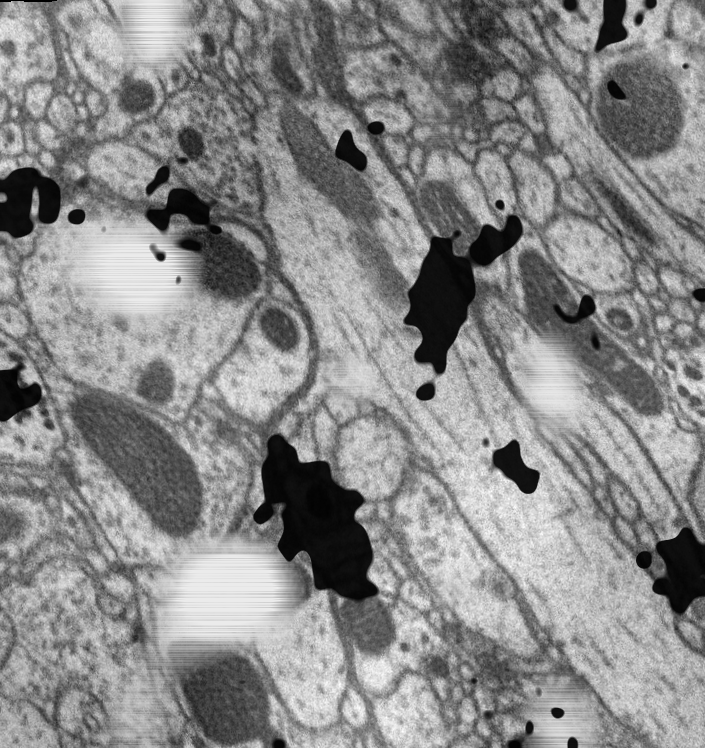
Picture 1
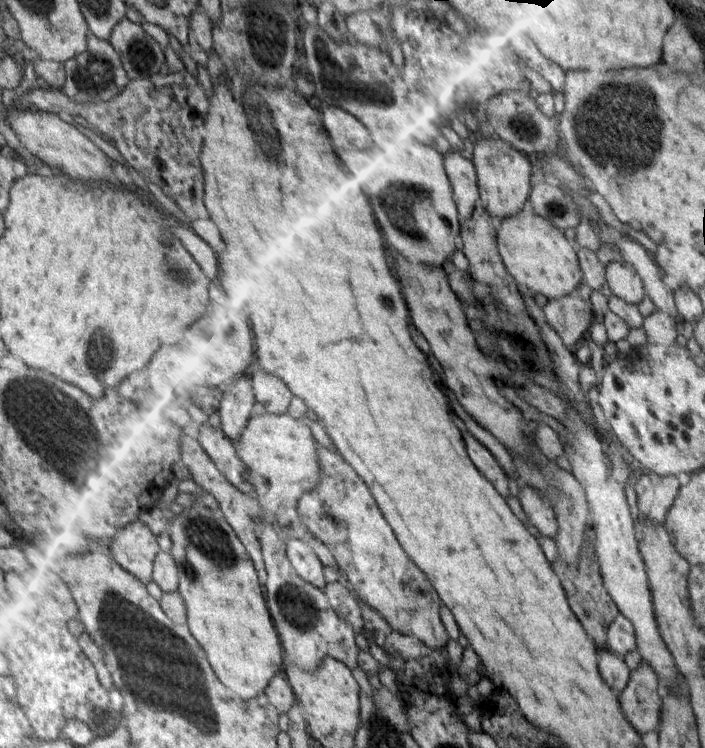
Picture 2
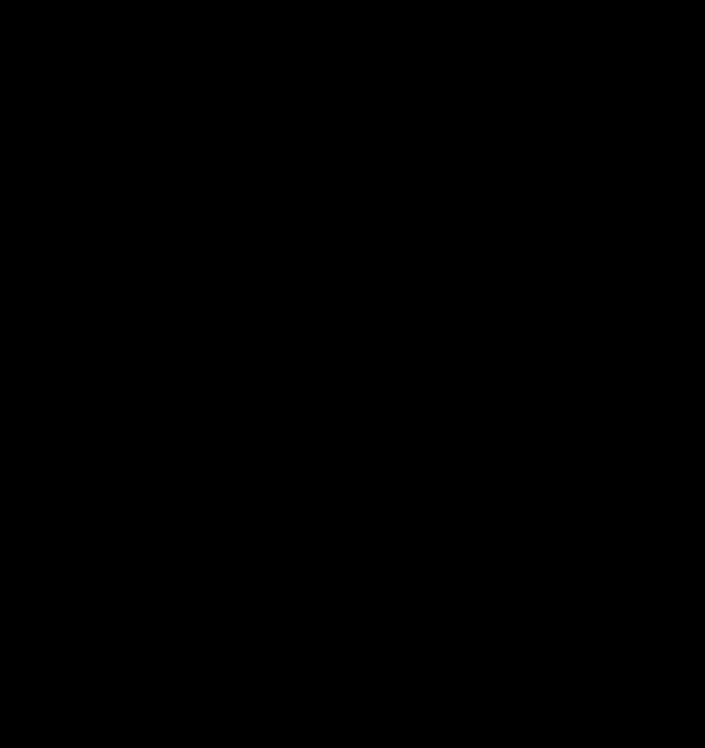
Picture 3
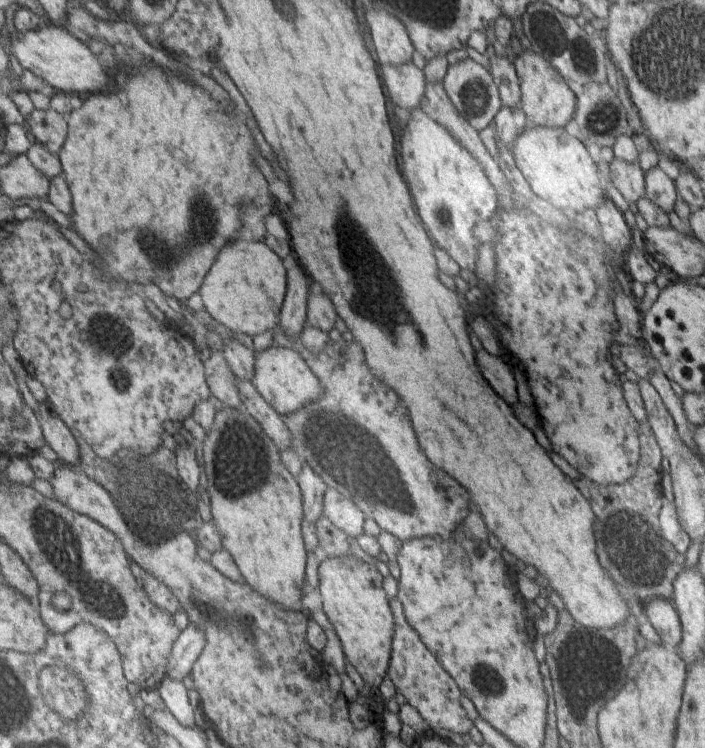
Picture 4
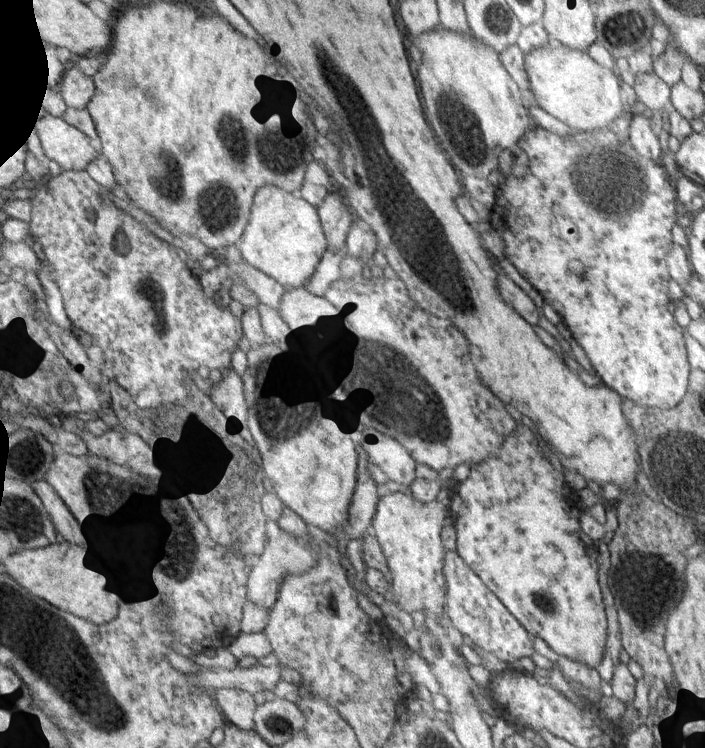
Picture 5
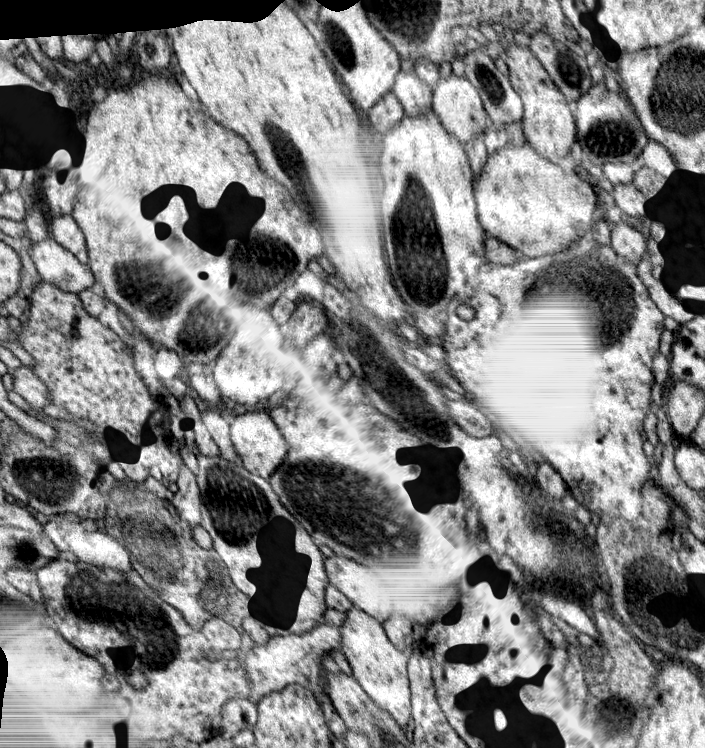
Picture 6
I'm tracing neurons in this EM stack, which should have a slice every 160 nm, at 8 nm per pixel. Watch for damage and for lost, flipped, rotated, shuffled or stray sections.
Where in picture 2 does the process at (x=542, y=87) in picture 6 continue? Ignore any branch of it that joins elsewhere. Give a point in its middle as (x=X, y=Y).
(x=503, y=174)

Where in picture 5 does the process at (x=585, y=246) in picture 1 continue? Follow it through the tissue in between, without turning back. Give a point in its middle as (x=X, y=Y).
(x=587, y=97)

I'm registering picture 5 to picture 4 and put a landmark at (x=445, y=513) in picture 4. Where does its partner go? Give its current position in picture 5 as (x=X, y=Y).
(x=499, y=452)

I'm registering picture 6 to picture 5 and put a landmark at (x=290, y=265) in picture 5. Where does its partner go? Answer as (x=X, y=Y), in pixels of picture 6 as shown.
(x=255, y=395)

